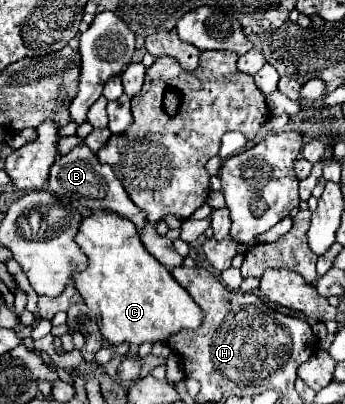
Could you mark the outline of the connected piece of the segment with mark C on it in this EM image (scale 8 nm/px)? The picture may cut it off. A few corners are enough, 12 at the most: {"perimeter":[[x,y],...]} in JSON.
{"perimeter":[[114,212],[82,220],[74,276],[110,344],[204,314]]}

